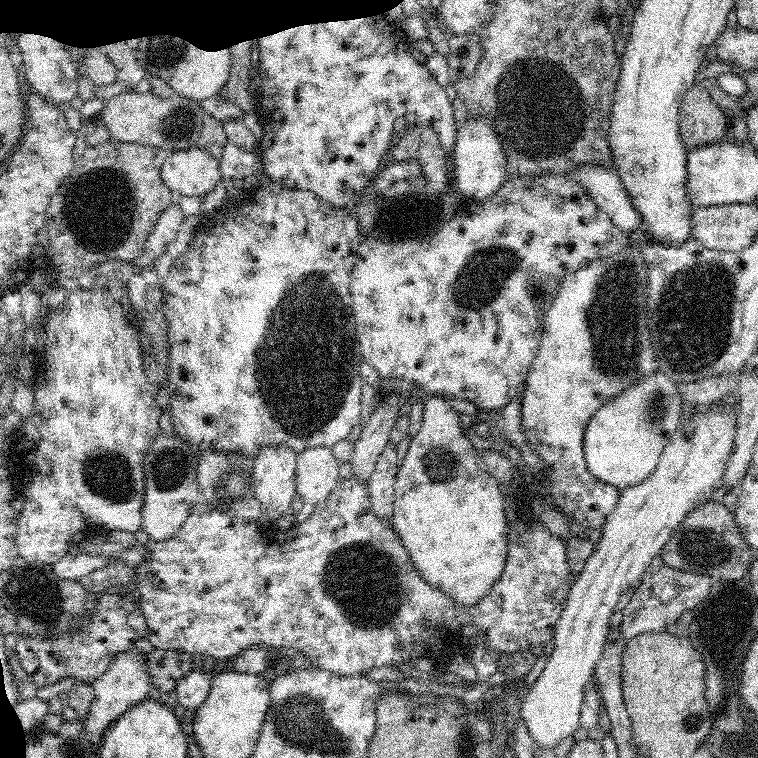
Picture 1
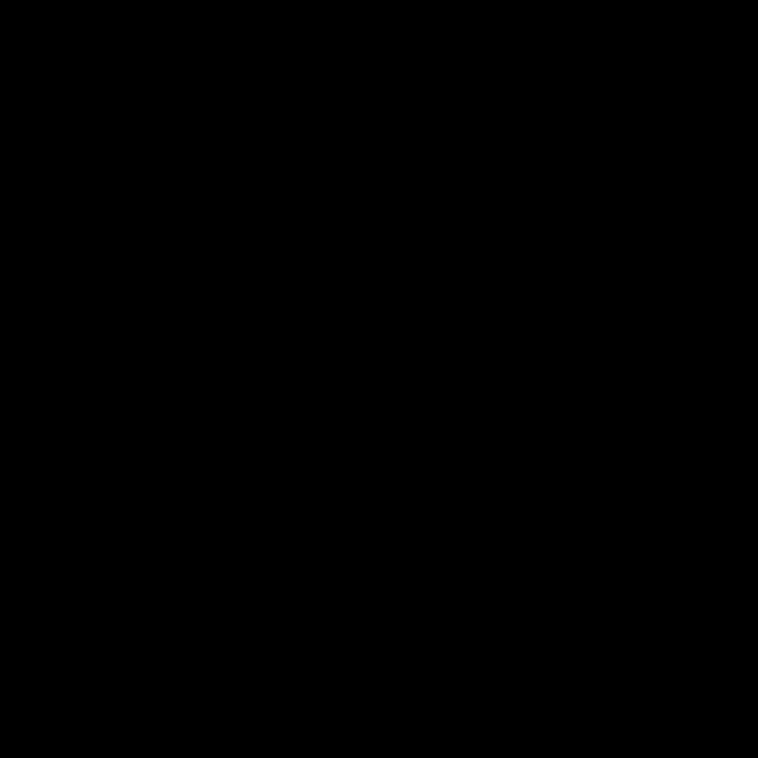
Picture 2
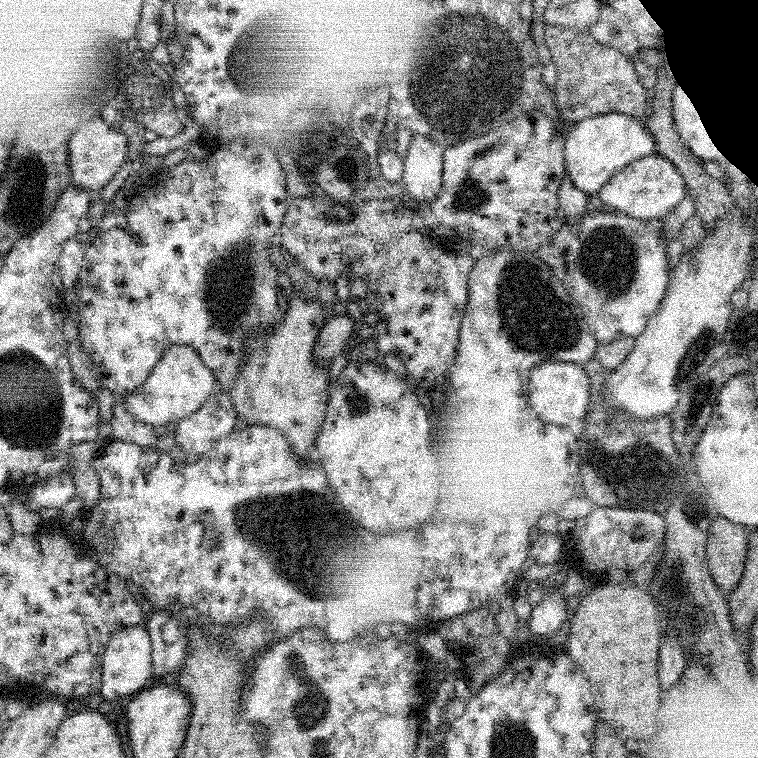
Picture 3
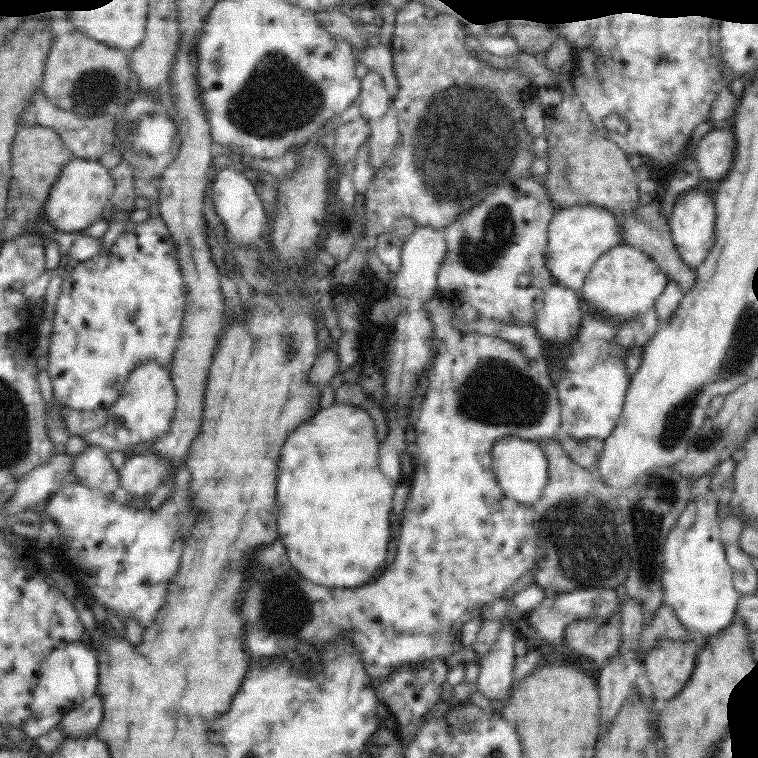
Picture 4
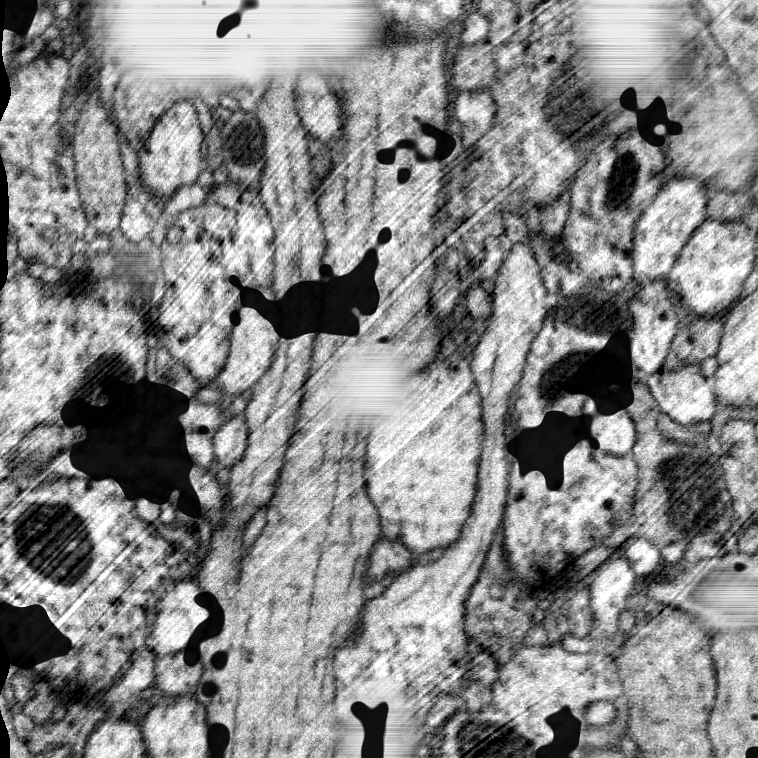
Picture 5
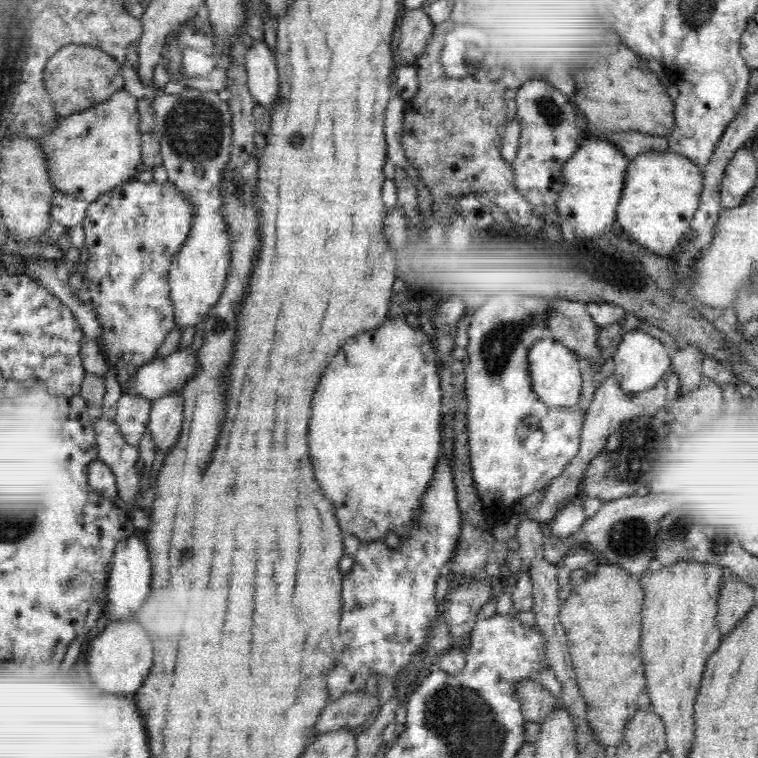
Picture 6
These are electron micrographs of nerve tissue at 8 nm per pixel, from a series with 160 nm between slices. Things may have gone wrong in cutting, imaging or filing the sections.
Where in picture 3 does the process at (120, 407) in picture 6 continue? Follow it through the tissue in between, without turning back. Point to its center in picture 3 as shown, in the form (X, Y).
(125, 426)

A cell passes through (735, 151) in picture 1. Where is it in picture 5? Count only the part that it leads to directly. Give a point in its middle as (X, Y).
(665, 228)

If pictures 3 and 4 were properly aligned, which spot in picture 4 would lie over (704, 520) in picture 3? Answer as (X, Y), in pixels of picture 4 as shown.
(653, 618)

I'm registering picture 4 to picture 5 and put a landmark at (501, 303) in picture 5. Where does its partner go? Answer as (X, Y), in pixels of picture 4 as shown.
(396, 340)

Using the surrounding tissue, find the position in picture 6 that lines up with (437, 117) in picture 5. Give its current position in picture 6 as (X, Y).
(376, 100)

